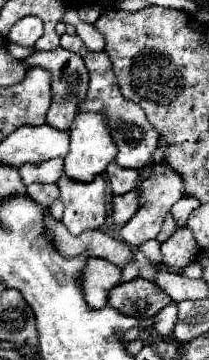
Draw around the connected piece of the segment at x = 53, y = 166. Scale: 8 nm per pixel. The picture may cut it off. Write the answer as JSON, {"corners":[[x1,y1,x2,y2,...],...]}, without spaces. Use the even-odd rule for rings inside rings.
{"corners":[[49,159,41,163,25,163,19,167,19,175,25,185,31,183,55,183,63,173,63,159]]}

